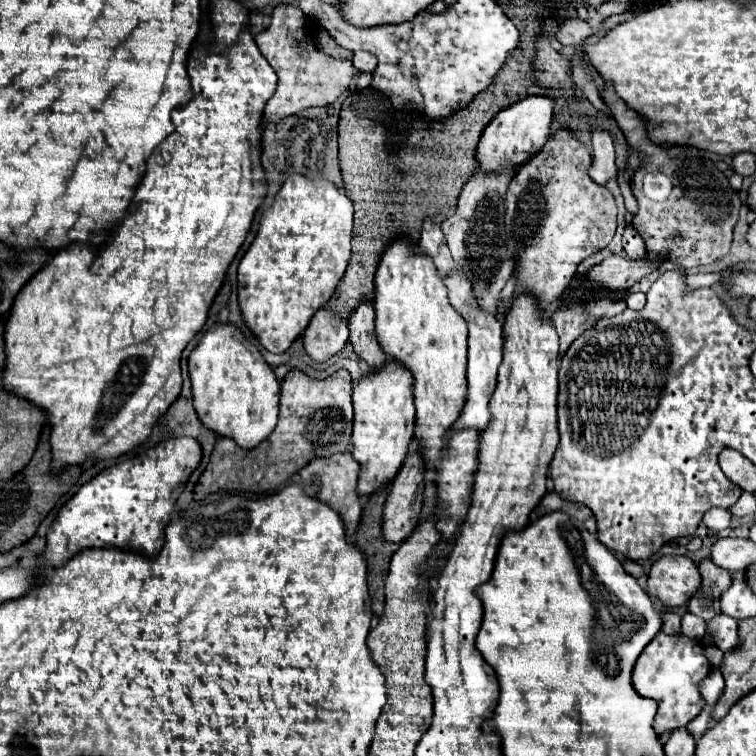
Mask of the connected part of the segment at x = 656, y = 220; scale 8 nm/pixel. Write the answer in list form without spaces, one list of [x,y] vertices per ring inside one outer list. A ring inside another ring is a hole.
[[[605,84],[603,96],[605,96],[605,104],[613,112],[619,128],[623,130],[629,146],[643,152],[645,160],[647,160],[647,164],[641,170],[637,170],[631,180],[631,192],[639,202],[639,214],[633,218],[633,228],[645,240],[645,248],[649,252],[647,256],[653,260],[657,256],[665,256],[667,260],[671,260],[679,268],[693,268],[699,264],[711,264],[711,262],[723,258],[731,248],[731,234],[733,234],[733,226],[739,218],[739,208],[741,208],[741,200],[739,200],[737,192],[733,192],[733,188],[729,186],[729,180],[715,168],[715,164],[711,160],[703,158],[703,152],[697,148],[673,146],[669,150],[663,150],[663,148],[651,144],[651,140],[647,138],[645,118],[641,118],[631,108],[627,108],[627,104],[623,100],[617,100],[617,94],[611,84]],[[677,236],[681,238],[679,242],[675,242]]]

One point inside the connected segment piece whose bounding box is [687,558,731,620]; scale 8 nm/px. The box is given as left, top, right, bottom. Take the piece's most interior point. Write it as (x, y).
(705, 604)

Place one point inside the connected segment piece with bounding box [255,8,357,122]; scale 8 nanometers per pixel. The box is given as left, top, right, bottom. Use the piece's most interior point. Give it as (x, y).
(307, 77)

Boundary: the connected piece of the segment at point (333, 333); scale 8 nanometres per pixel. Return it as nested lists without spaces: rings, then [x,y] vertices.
[[[321,308],[303,332],[305,352],[315,362],[327,362],[331,356],[343,350],[349,340],[347,322],[335,316],[331,310]]]

